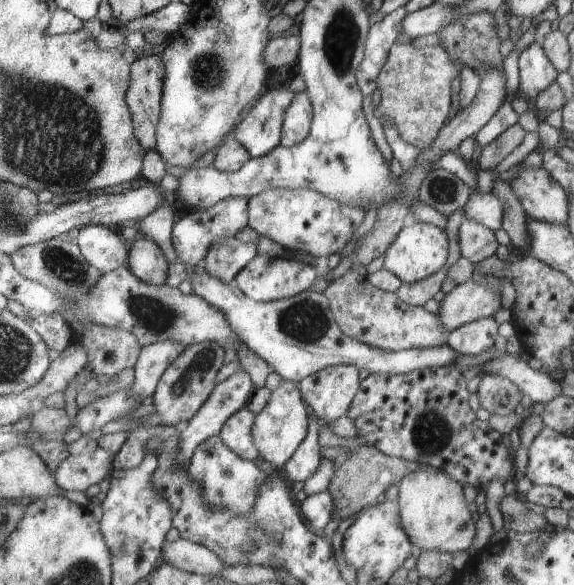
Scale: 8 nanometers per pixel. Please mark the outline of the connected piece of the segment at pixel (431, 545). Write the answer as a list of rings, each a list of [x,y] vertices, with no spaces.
[[[422,465],[414,473],[409,473],[399,485],[398,505],[402,527],[409,537],[411,544],[423,550],[437,549],[437,551],[450,552],[455,555],[467,555],[469,547],[473,545],[477,537],[477,522],[473,521],[473,513],[469,509],[469,503],[463,495],[463,485],[449,476],[443,469],[437,469],[433,465]]]

